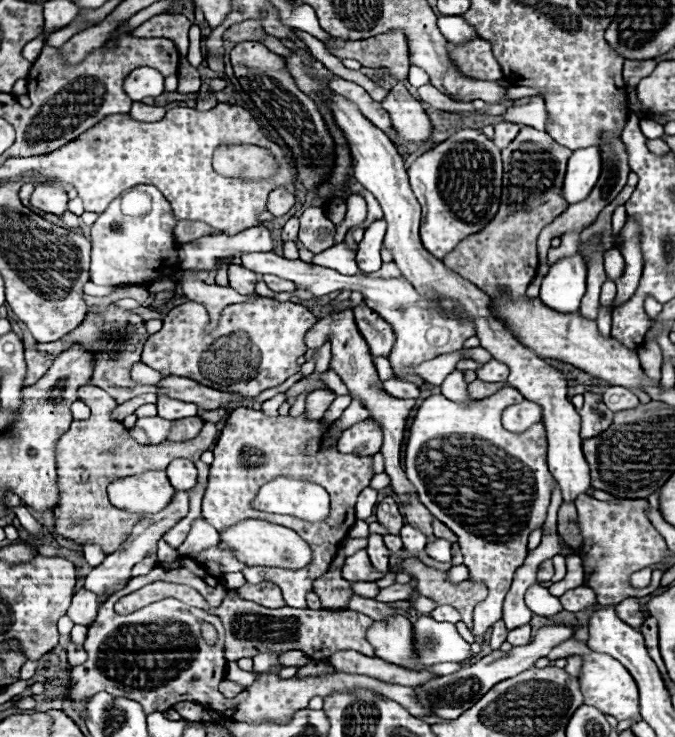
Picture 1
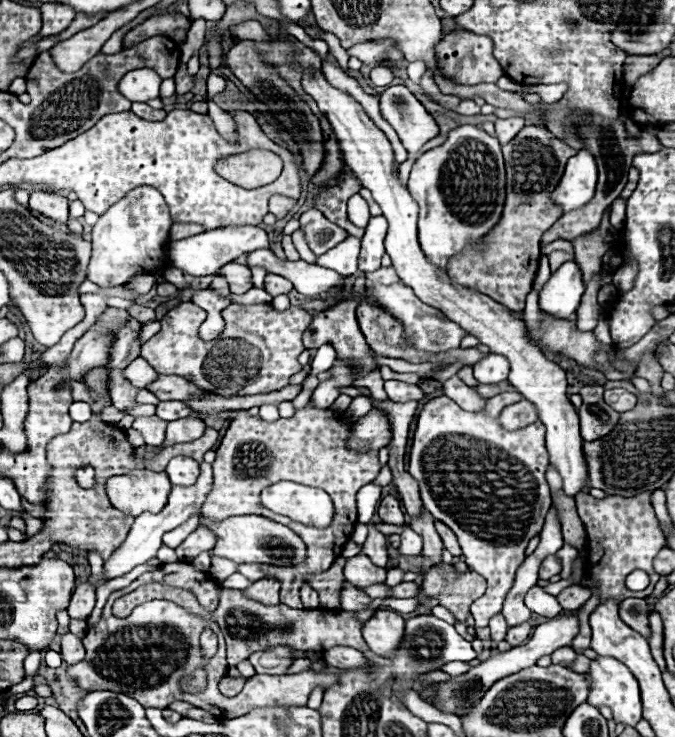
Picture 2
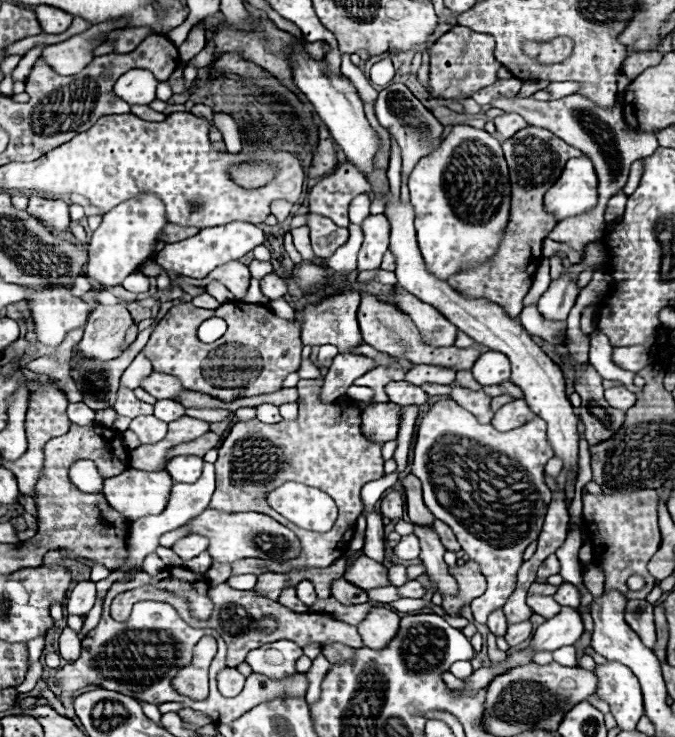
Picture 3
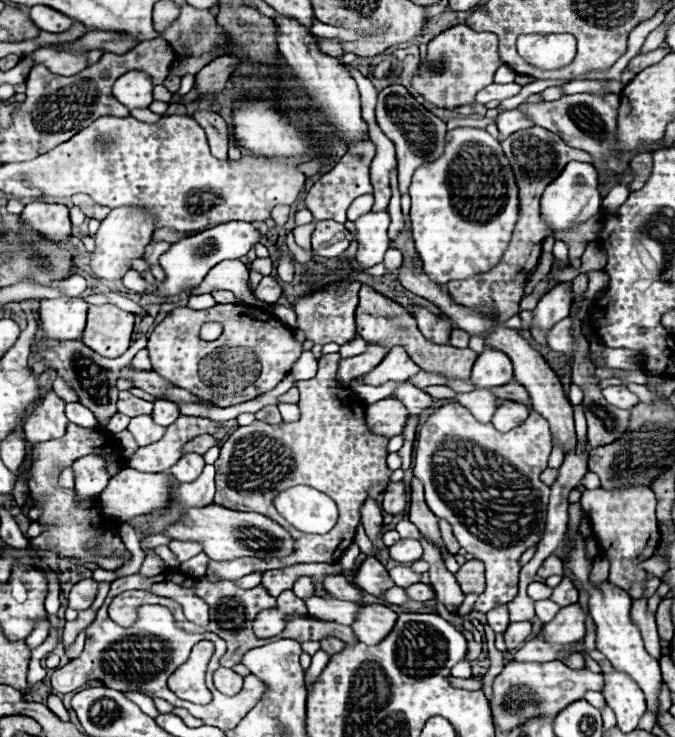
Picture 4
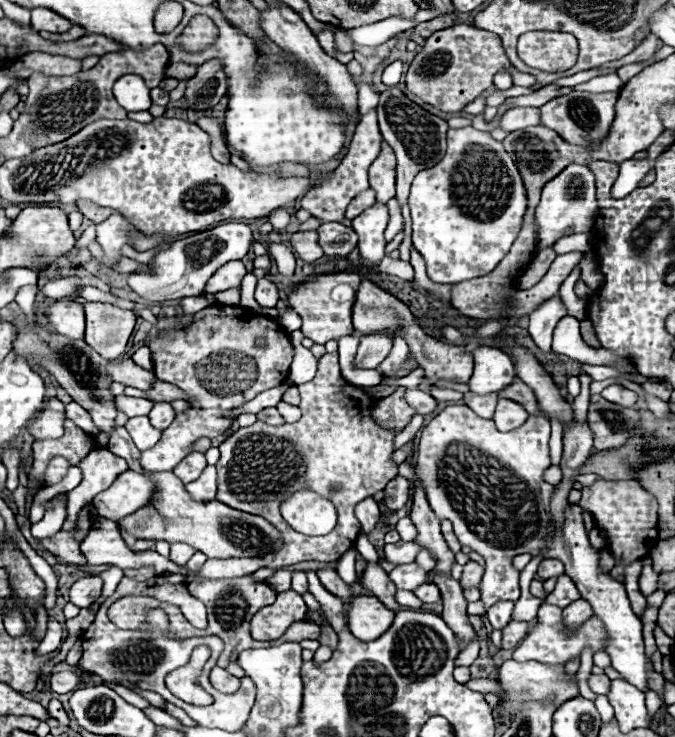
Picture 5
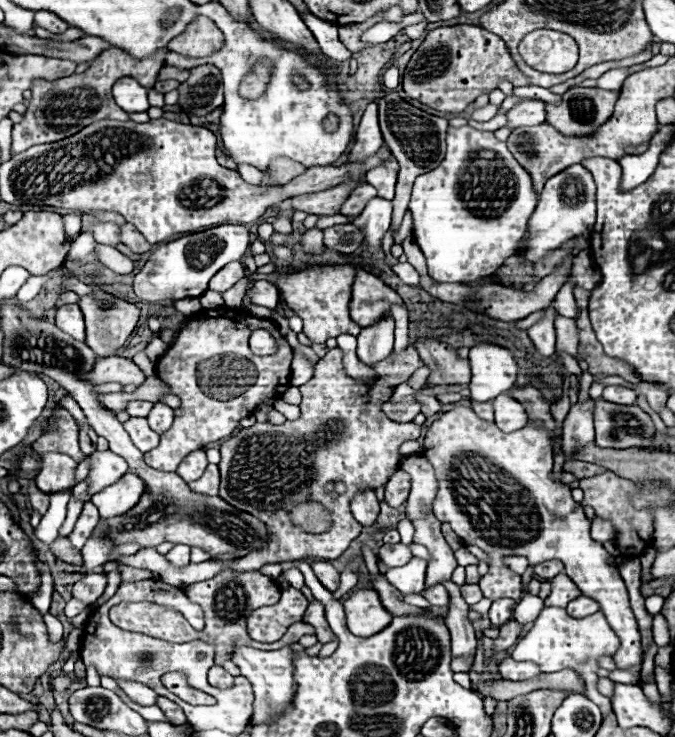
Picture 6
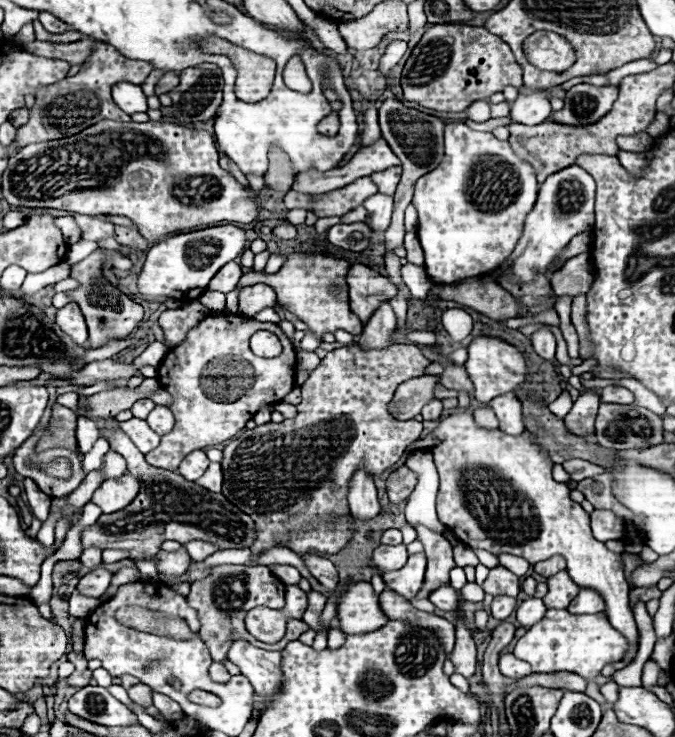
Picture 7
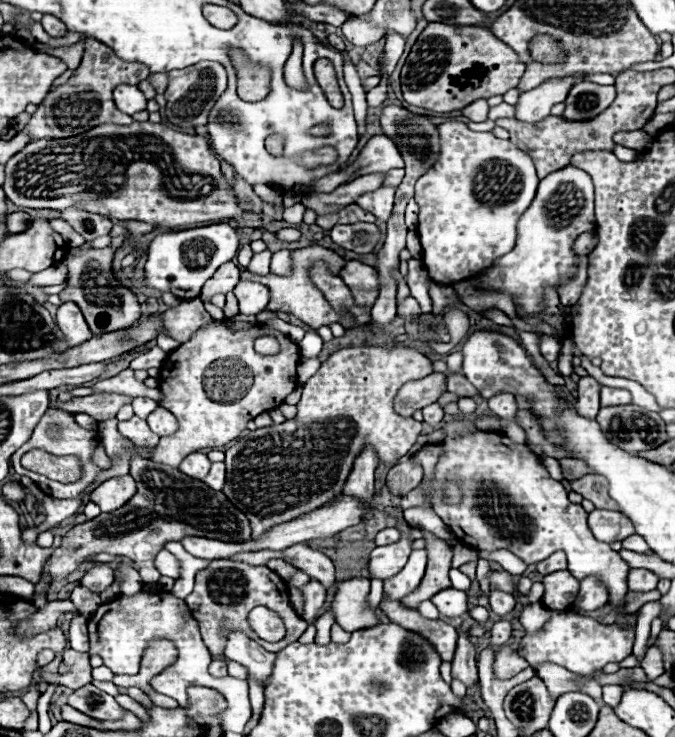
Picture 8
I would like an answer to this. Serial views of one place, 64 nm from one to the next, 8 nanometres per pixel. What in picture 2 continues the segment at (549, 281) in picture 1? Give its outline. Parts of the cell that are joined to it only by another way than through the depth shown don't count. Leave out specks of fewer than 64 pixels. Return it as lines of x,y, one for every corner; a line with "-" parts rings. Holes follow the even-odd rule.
574,260
564,262
556,272
550,274
548,282
540,290
540,310
556,318
568,318
576,312
582,294
584,282
580,266

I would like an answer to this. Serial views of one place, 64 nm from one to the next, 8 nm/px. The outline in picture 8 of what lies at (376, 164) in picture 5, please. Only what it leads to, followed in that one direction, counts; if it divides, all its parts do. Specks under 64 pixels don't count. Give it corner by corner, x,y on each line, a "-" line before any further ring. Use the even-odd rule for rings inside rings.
392,168
392,170
388,170
386,174
384,174
384,186
398,186
400,182
402,182
402,178
404,178
404,170
402,168

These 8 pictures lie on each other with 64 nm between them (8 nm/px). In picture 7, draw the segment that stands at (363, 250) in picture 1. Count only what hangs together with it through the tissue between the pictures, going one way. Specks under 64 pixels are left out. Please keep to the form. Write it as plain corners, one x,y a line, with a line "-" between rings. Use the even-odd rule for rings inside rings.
374,194
364,202
370,220
366,222
372,232
384,232
390,226
392,216
392,198
384,194

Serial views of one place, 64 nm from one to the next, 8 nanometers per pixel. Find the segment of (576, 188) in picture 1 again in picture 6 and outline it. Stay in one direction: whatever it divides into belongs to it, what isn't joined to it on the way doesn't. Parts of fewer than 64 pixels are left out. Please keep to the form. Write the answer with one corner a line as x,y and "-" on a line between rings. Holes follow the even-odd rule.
574,164
546,182
546,186
538,198
538,206
536,206
534,214
530,216
528,242
526,242
526,250
522,250
520,256
526,262
536,262
542,256
546,256
550,250
556,250
566,240
590,232
594,222
596,222
594,178
584,166

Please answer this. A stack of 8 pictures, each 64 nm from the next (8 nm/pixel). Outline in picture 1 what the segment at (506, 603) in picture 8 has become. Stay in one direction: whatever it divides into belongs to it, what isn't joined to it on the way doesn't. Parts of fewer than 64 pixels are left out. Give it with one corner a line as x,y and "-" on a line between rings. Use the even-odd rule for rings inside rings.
502,620
496,622
496,624
492,626
492,640
490,640
492,650
500,650
500,646
506,642
506,636
508,636
508,630
506,630
504,622
502,622

